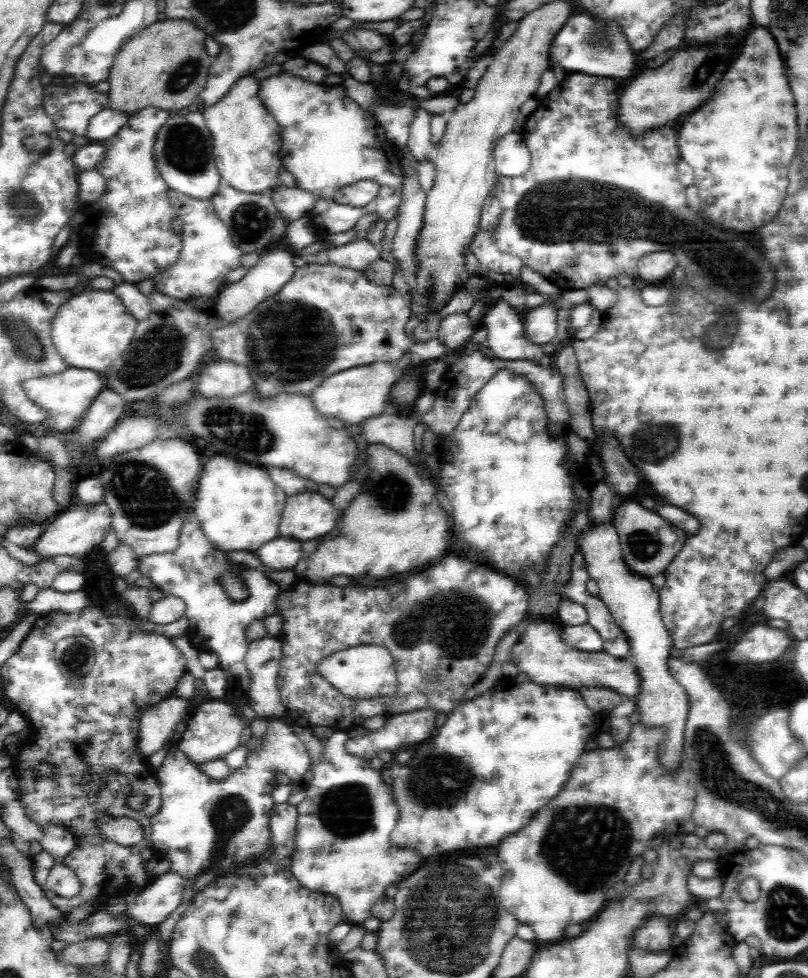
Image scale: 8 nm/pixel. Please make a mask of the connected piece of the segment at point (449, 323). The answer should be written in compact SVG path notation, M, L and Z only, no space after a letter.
M454 312L440 320L437 338L450 353L461 350L479 327L467 313Z

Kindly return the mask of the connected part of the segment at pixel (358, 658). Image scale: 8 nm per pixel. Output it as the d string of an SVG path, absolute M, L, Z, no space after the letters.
M358 645L339 650L327 656L317 667L320 674L348 698L372 699L375 696L390 696L396 690L397 676L394 672L393 657L384 646Z

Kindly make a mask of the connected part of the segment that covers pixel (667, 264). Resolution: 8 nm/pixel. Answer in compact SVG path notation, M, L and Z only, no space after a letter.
M668 251L647 254L638 261L638 280L647 285L664 284L669 276L672 276L677 261Z

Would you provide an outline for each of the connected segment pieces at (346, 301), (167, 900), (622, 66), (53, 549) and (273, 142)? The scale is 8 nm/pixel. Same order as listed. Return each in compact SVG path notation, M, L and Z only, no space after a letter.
M328 262L327 264L308 263L303 267L295 269L290 280L280 288L280 290L270 298L264 299L249 315L236 322L228 323L226 320L218 320L215 327L210 332L212 337L213 348L216 349L220 359L232 361L236 364L244 364L248 366L248 370L252 380L255 382L255 388L262 397L273 397L280 392L288 392L288 394L304 394L310 397L313 390L320 386L320 383L328 378L331 374L336 374L352 368L352 366L362 366L362 364L372 364L372 362L400 362L400 356L412 346L412 338L406 336L404 326L410 320L410 305L406 299L402 300L400 294L394 285L386 286L371 283L364 275L363 271L357 271L348 267L341 267L337 264Z
M171 870L152 878L139 893L125 894L126 914L138 925L158 926L182 900L184 878Z
M584 13L571 17L556 34L549 50L551 62L558 62L566 73L592 74L608 78L634 78L643 65L636 59L636 53L628 48L622 27L614 21L602 22Z
M96 503L92 508L79 509L72 507L67 511L58 513L57 517L49 522L43 533L26 550L40 557L40 561L46 561L58 556L86 557L92 553L96 546L102 542L104 530L110 528L113 521L111 508L105 503Z
M252 74L248 77L241 77L215 105L205 107L201 111L212 135L213 153L223 183L250 194L270 194L272 189L279 186L276 182L278 180L276 174L283 168L283 163L280 162L283 149L282 138L280 138L282 131L276 119L263 106L263 102L258 96L258 92L260 92L258 88L260 88L260 82L256 78L252 78Z

